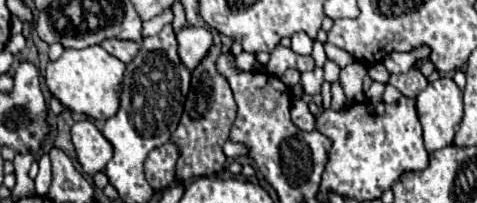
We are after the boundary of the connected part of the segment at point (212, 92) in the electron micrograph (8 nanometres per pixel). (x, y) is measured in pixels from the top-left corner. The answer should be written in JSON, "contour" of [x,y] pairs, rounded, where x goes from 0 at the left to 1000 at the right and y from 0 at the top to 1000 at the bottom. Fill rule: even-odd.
{"contour":[[[436,143],[436,153],[453,182],[453,202],[444,212],[436,281],[428,281],[428,300],[419,300],[419,320],[403,350],[386,567],[377,586],[369,655],[361,655],[356,675],[356,695],[369,714],[377,764],[369,793],[373,901],[394,901],[394,882],[407,872],[453,872],[470,833],[474,764],[465,744],[465,714],[482,685],[482,626],[495,586],[495,498],[486,478],[486,438],[474,379],[465,379],[453,340],[453,281],[461,271],[465,241],[461,163],[453,163],[453,143]]]}

